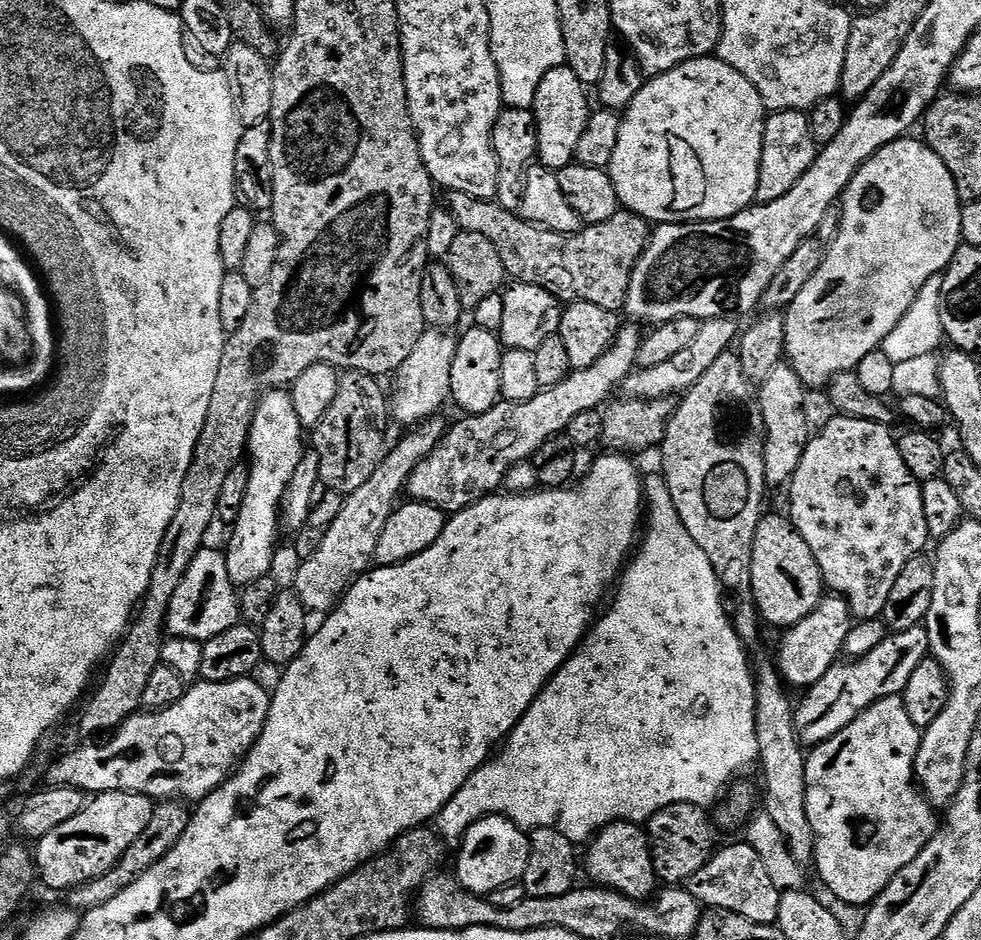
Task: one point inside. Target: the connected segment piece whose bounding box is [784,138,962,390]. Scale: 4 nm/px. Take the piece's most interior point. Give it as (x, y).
(900, 223)

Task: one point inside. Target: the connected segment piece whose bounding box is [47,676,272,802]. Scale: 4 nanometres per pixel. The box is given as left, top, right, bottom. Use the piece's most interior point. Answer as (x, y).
(186, 751)

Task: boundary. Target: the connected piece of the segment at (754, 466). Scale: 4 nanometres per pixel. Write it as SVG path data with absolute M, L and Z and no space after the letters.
M730 350L698 378L698 382L675 405L672 419L664 435L664 468L662 474L670 486L674 506L694 542L702 546L710 566L714 566L721 585L728 588L744 604L751 605L752 547L764 508L764 439L766 426L762 422L760 397L751 380L744 373L739 355Z

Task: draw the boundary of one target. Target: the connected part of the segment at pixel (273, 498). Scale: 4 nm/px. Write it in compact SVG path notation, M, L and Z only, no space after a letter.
M284 390L264 393L260 397L248 435L246 456L250 461L250 486L246 489L246 502L242 502L242 510L231 529L232 537L224 552L230 582L234 582L237 589L250 586L250 582L273 571L276 539L282 533L284 495L290 486L290 478L294 478L294 470L298 470L298 462L306 451L305 437L303 440L300 435L302 429L298 414L294 414L291 395Z

